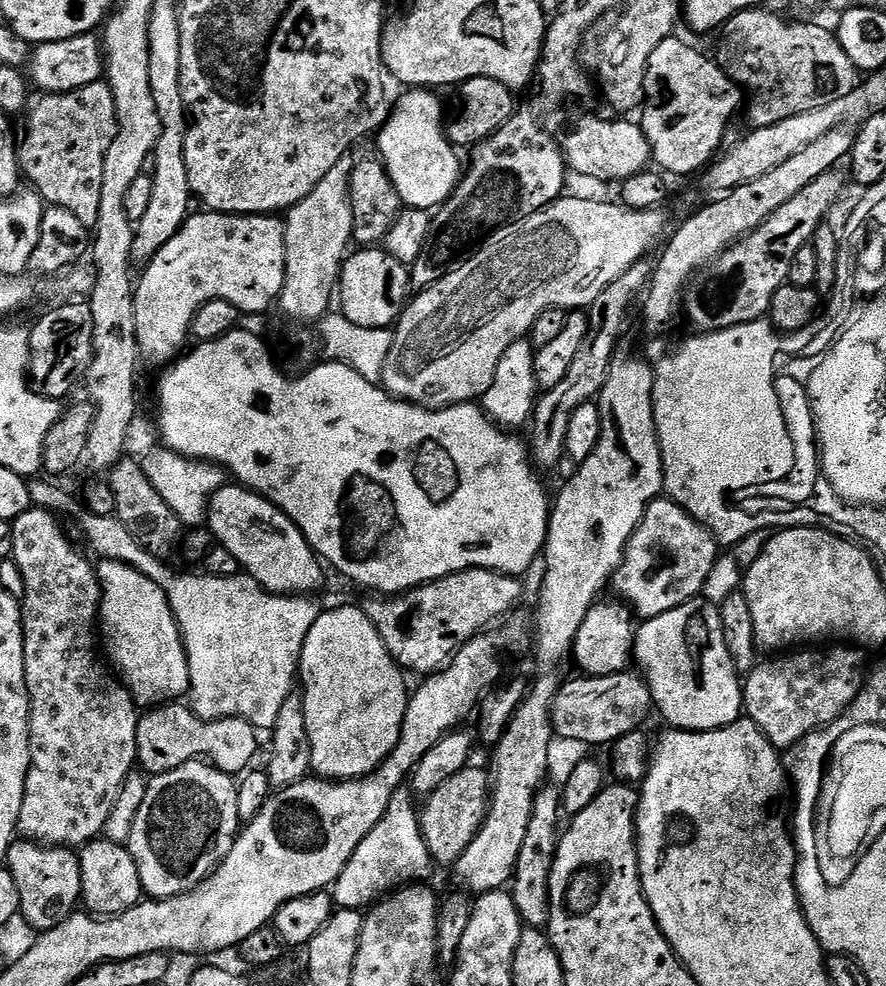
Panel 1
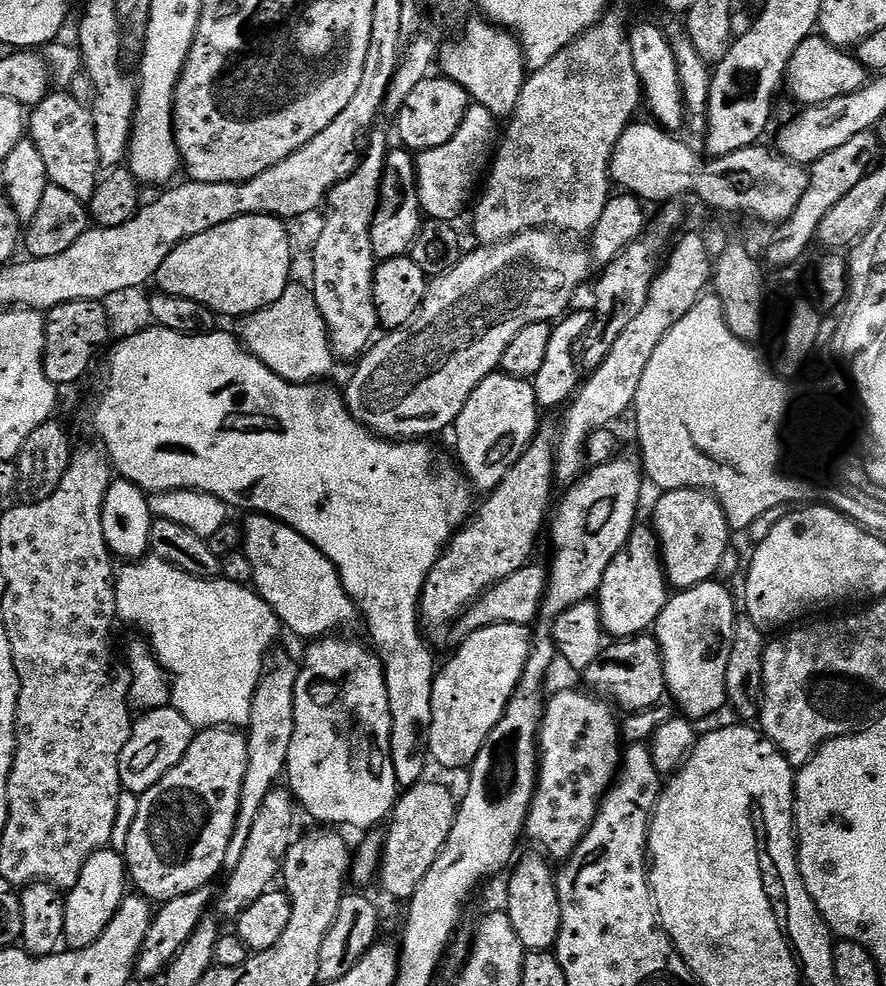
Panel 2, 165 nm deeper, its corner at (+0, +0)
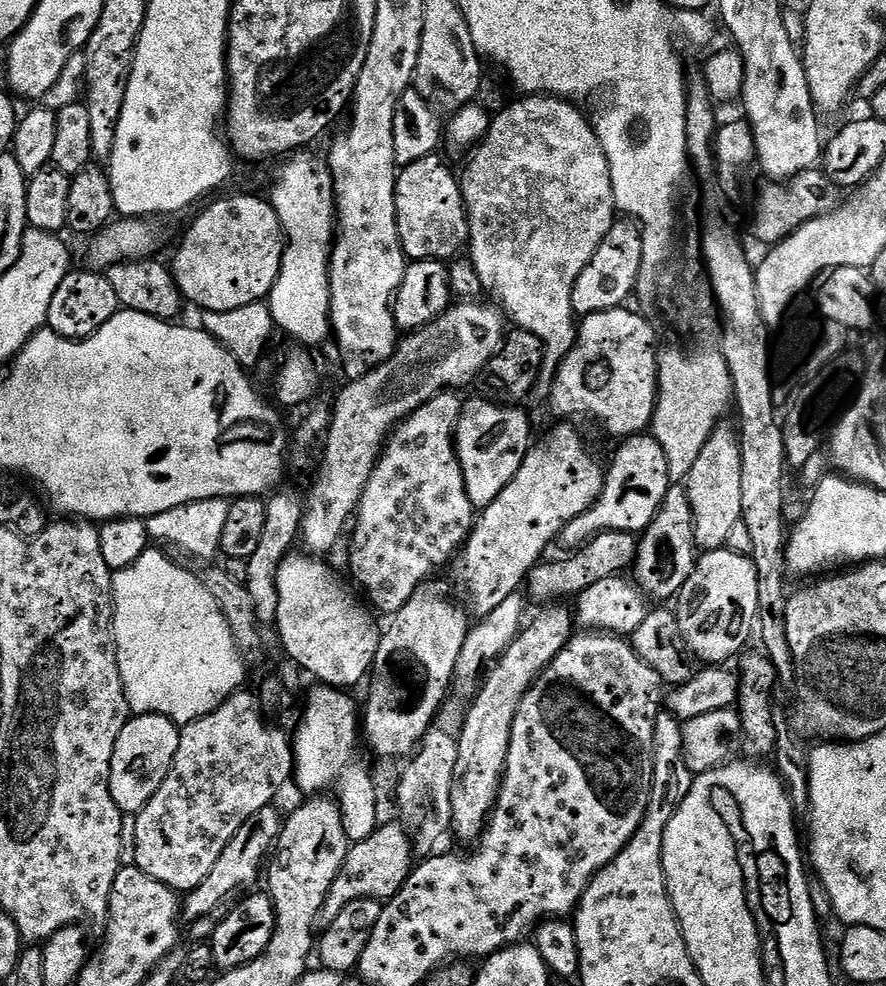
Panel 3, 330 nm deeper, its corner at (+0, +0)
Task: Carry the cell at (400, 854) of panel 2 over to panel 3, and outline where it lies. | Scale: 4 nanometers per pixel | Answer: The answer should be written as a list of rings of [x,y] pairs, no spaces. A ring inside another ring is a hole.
[[[399,822],[381,823],[374,834],[365,840],[357,840],[346,854],[346,862],[342,862],[342,870],[338,870],[338,878],[334,878],[334,886],[330,886],[330,894],[320,911],[319,923],[327,926],[342,914],[342,910],[355,900],[378,900],[387,902],[392,899],[406,882],[414,867],[414,845],[408,837],[408,831]]]

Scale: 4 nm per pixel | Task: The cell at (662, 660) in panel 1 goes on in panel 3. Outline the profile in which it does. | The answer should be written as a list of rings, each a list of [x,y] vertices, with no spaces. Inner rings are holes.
[[[725,546],[716,548],[712,552],[704,552],[697,559],[696,569],[682,586],[680,595],[675,597],[674,611],[678,630],[682,630],[682,638],[688,644],[688,651],[697,661],[705,660],[708,666],[720,666],[728,659],[739,657],[745,651],[748,639],[753,639],[754,629],[758,624],[758,574],[752,564],[751,555],[742,552],[733,552]]]

